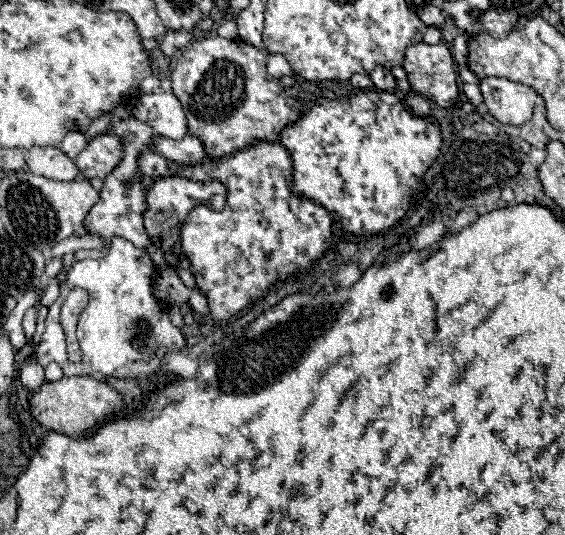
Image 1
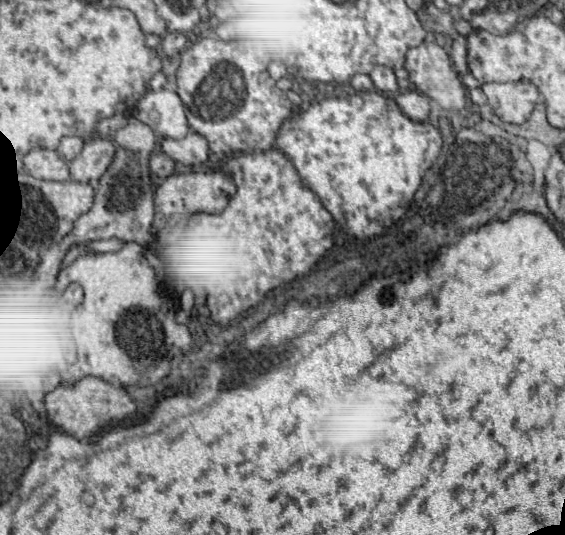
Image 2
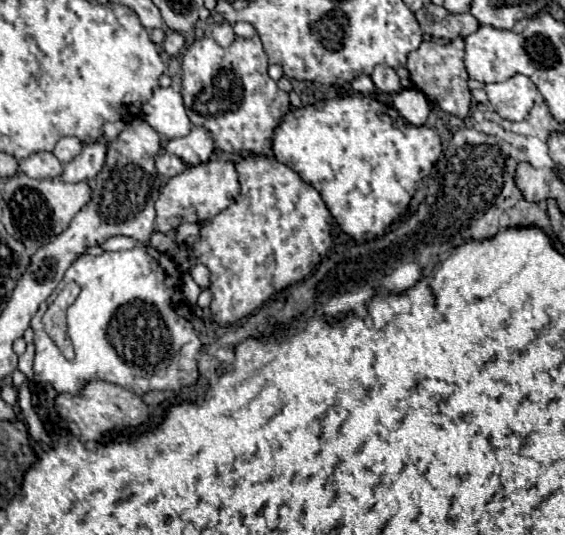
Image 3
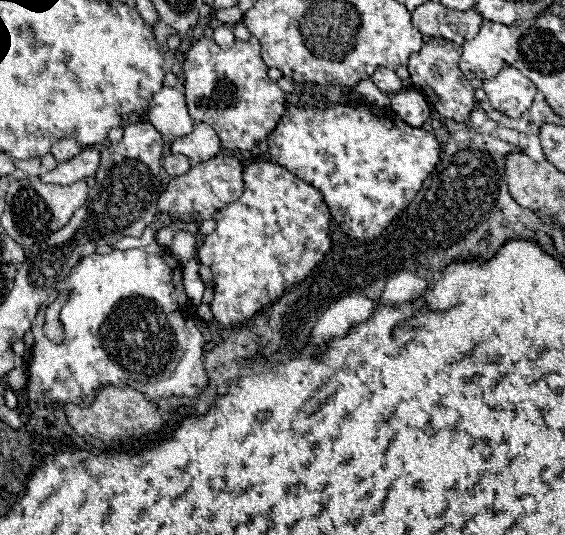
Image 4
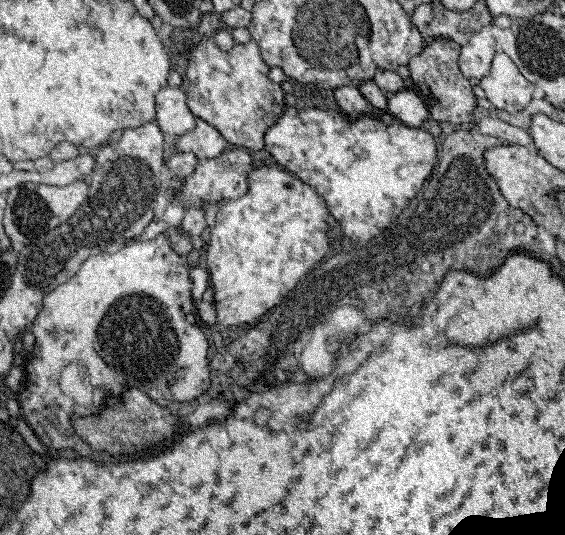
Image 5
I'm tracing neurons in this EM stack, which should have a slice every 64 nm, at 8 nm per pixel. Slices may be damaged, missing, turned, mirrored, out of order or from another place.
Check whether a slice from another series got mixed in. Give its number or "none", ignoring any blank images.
none

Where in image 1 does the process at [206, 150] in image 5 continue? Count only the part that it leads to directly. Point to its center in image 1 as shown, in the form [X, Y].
[189, 151]

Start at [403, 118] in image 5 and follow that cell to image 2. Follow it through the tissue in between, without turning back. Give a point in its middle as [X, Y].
[415, 105]

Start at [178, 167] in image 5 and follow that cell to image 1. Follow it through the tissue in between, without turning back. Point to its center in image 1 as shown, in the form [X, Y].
[151, 165]

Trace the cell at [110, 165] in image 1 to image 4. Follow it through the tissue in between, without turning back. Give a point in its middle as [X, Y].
[73, 171]

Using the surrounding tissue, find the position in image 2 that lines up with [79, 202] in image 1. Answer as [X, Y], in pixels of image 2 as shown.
[79, 202]

